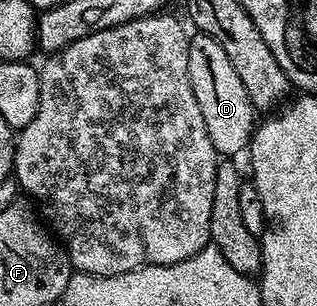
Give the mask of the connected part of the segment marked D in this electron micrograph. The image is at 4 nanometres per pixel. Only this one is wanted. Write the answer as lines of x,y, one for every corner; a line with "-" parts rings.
193,36
188,42
188,70
194,99
198,99
202,111
202,123
206,123
206,135
210,135
210,143
214,143
217,154
224,159
235,158
235,153
243,154
252,143
258,113
253,109
250,95
246,95
246,87
242,87
242,79
238,79
238,71
234,71
226,51
222,51
214,39

